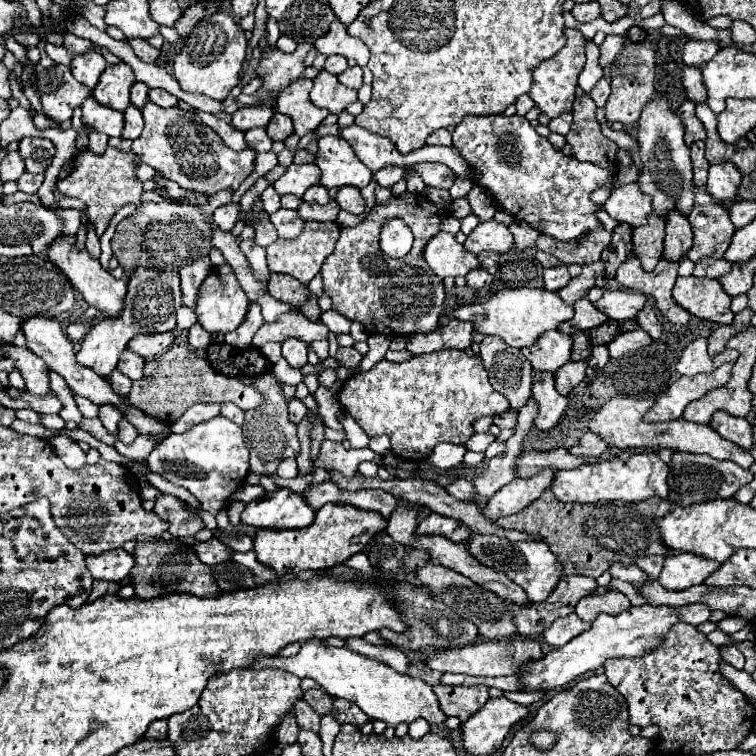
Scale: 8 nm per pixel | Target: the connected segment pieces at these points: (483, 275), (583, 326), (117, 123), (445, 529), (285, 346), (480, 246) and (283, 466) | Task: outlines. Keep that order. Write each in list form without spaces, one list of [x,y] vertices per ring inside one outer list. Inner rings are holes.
[[[474,269],[474,271],[470,271],[468,275],[466,275],[466,283],[468,283],[468,287],[472,287],[472,289],[482,289],[482,287],[488,287],[490,283],[492,283],[492,275],[490,273],[486,273],[484,269]]]
[[[586,297],[574,303],[574,317],[568,321],[572,329],[576,331],[590,331],[602,323],[606,323],[606,315],[598,311]]]
[[[88,97],[82,103],[82,121],[92,125],[96,131],[102,131],[110,137],[120,137],[124,129],[124,113],[110,111],[110,107],[104,107],[96,103],[96,99]]]
[[[430,513],[428,517],[424,517],[418,523],[416,535],[444,535],[450,539],[452,533],[458,529],[458,525],[460,525],[460,521],[456,521],[456,519],[444,517],[438,513]]]
[[[288,339],[282,343],[282,357],[290,363],[290,367],[294,369],[300,369],[308,357],[306,357],[308,349],[306,349],[306,343],[298,341],[298,339]]]
[[[490,219],[478,223],[478,227],[466,237],[464,247],[474,255],[478,255],[480,251],[510,253],[514,249],[514,237],[504,223]]]
[[[284,459],[284,461],[280,463],[276,475],[282,477],[282,479],[294,479],[294,477],[298,475],[296,469],[298,469],[298,467],[296,467],[296,459]]]

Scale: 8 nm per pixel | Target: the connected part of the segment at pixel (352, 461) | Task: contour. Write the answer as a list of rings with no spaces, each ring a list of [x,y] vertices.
[[[324,441],[318,459],[314,461],[314,467],[324,467],[328,469],[336,469],[340,471],[344,477],[352,477],[358,471],[358,465],[362,461],[372,461],[382,465],[382,455],[374,453],[372,449],[364,447],[364,449],[350,449],[342,443],[334,443],[334,441]]]

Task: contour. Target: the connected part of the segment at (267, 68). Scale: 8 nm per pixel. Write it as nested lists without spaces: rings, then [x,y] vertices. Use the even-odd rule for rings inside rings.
[[[301,43],[294,55],[282,53],[276,47],[268,53],[262,53],[262,61],[258,65],[258,77],[264,79],[264,91],[282,91],[292,81],[296,81],[304,71],[304,57],[312,48],[311,43]]]

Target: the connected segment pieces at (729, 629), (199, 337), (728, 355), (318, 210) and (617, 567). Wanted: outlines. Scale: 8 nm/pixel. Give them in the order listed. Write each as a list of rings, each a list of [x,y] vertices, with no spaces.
[[[728,615],[728,617],[724,617],[724,619],[718,623],[718,629],[720,629],[720,631],[724,631],[726,635],[732,635],[732,633],[740,631],[740,629],[742,629],[742,627],[746,627],[746,625],[748,625],[748,621],[746,621],[746,619],[740,619],[740,617]]]
[[[196,323],[188,331],[188,343],[196,349],[206,349],[212,343],[212,339],[210,339],[210,333],[200,323]]]
[[[696,339],[688,343],[688,347],[682,351],[676,371],[680,375],[696,375],[696,373],[712,373],[712,369],[718,369],[722,363],[734,363],[738,359],[738,353],[734,349],[726,349],[724,353],[710,357],[706,351],[706,339]]]
[[[331,200],[324,206],[302,203],[298,213],[302,215],[304,221],[336,221],[336,217],[340,213],[340,207],[336,205],[335,200]]]
[[[612,563],[610,567],[610,575],[628,583],[644,583],[644,579],[648,579],[648,575],[644,571],[640,571],[636,565],[624,565],[624,563]]]

